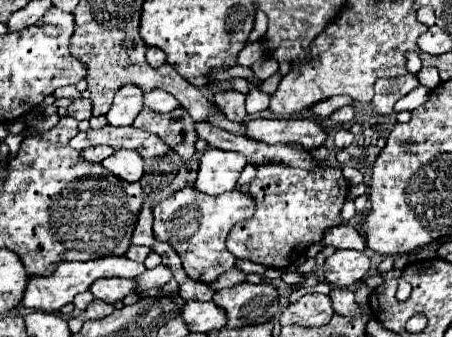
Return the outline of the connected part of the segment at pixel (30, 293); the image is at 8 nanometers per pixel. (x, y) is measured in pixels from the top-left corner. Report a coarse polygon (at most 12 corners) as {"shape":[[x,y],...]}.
{"shape":[[128,257],[64,261],[32,277],[24,307],[56,313],[100,277],[134,279]]}

